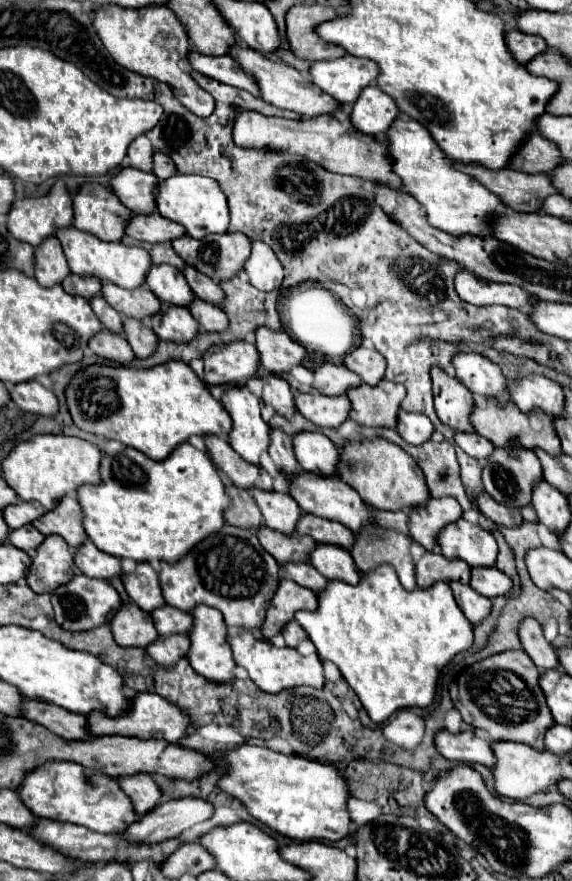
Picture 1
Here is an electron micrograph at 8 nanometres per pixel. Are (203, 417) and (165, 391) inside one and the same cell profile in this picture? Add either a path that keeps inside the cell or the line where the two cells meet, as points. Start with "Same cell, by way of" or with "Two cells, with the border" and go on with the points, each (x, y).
Same cell, by way of (182, 406)

